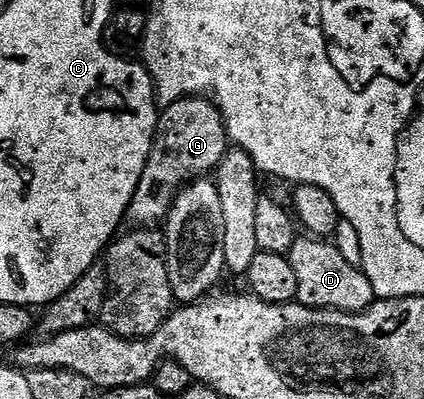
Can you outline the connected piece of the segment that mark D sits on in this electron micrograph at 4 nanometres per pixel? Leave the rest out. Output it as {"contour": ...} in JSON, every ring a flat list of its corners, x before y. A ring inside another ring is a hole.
{"contour":[[299,236,296,237,295,243,291,245,291,250,286,256,293,264,293,273,297,276,297,300,303,306,314,310,340,310,346,314,358,314,361,310,368,310,377,301,371,281,363,275,360,267,349,264,349,260,341,256,334,241,314,236]]}

